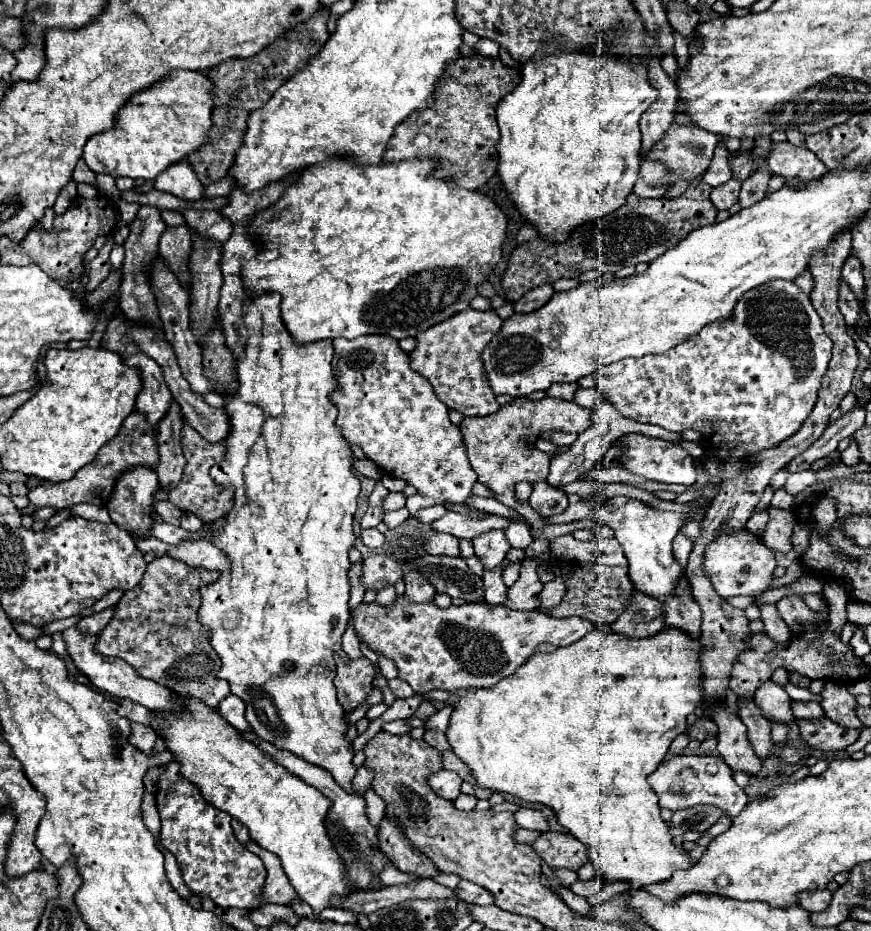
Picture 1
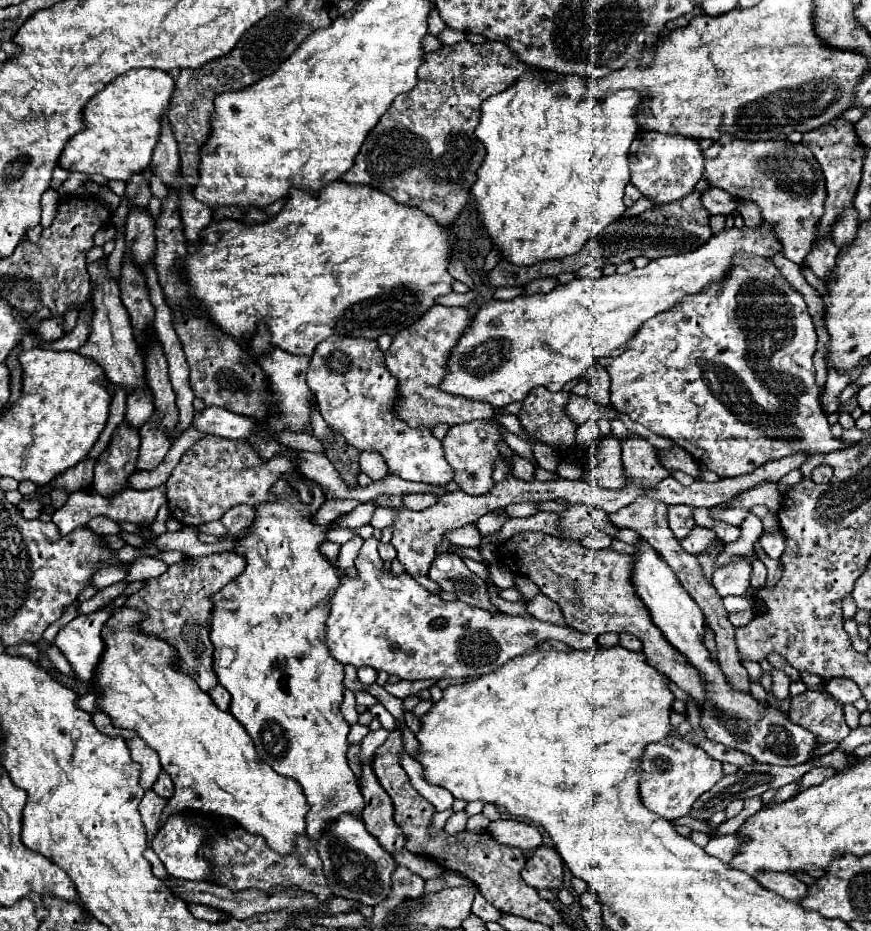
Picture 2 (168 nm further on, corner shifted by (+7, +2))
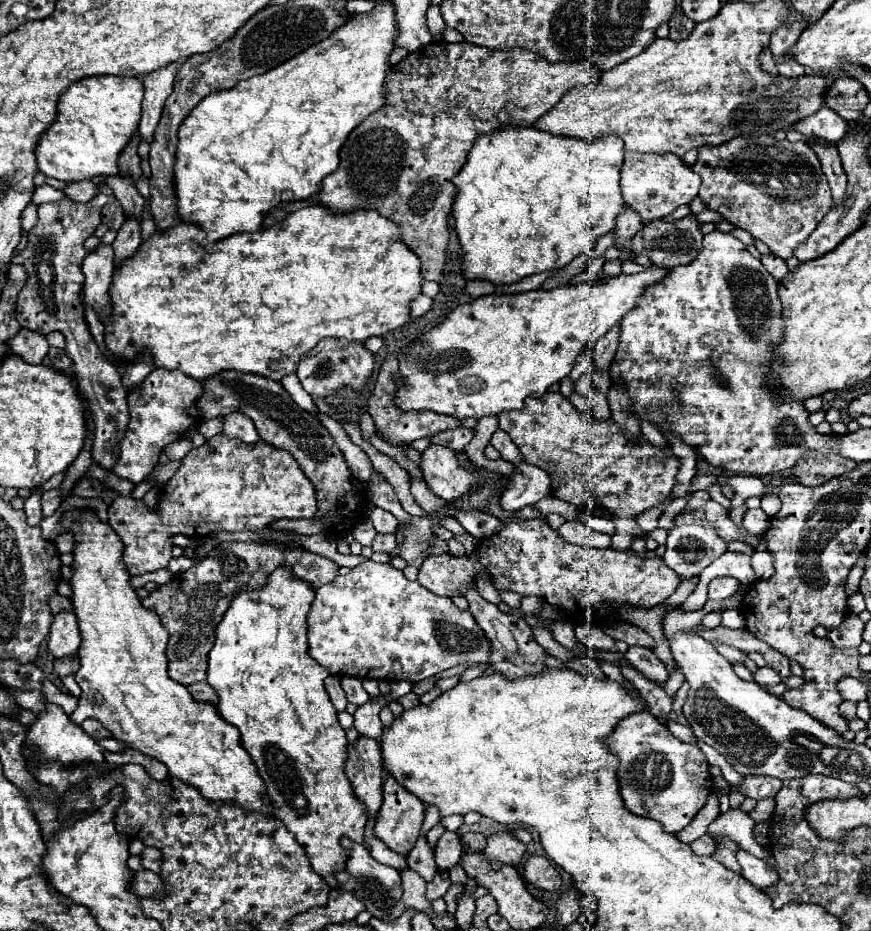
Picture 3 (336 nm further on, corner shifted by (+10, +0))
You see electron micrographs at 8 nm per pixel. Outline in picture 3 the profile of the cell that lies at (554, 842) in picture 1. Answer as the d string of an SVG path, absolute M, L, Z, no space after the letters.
M538 855L528 857L524 867L524 879L542 891L558 891L562 885L558 871L550 865L546 857L538 857Z

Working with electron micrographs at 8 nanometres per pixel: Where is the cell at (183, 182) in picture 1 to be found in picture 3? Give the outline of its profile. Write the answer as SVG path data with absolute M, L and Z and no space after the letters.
M172 63L170 67L162 67L158 71L152 71L150 75L142 77L144 83L144 101L142 101L142 119L138 125L138 133L144 141L152 141L152 133L156 123L160 121L164 101L172 93L174 77L178 73L178 63Z

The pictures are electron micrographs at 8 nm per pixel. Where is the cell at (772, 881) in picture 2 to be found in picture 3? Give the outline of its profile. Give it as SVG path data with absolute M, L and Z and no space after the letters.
M738 851L736 857L738 857L738 863L742 865L742 875L744 875L744 879L748 879L754 887L758 887L758 889L764 891L764 889L768 889L772 883L776 883L778 873L776 873L776 869L774 869L770 863L762 861L762 859L758 859L758 857L746 853L746 851Z

